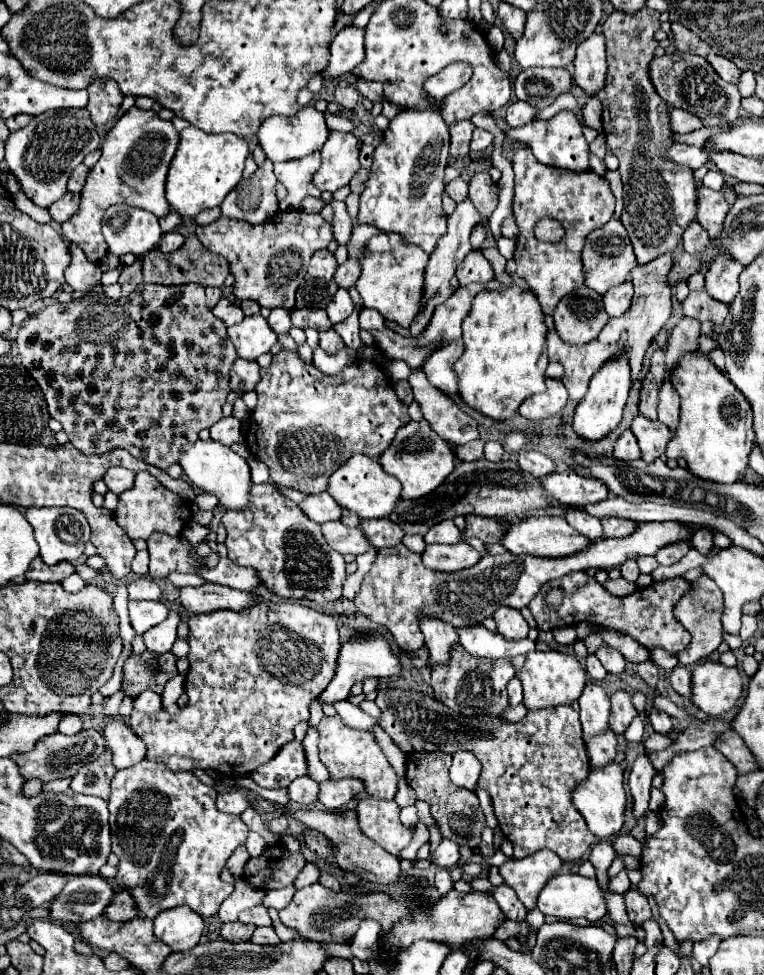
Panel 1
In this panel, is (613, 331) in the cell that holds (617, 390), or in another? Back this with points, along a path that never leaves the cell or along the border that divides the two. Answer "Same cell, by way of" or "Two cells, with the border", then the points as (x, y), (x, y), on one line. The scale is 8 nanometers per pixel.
Two cells, with the border (578, 402), (586, 395), (592, 376), (619, 351), (628, 351), (632, 381)

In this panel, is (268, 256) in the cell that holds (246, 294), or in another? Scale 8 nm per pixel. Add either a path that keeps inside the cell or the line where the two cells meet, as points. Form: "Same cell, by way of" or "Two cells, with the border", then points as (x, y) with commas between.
Same cell, by way of (254, 275)

